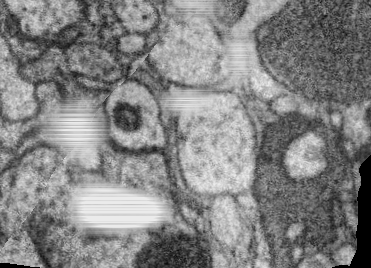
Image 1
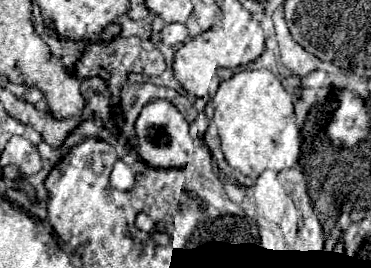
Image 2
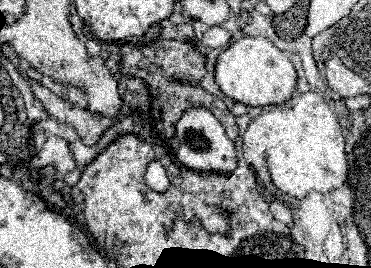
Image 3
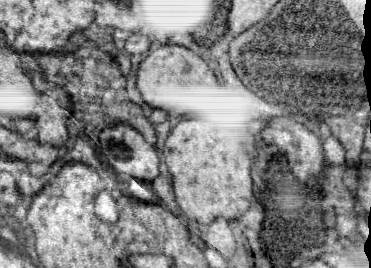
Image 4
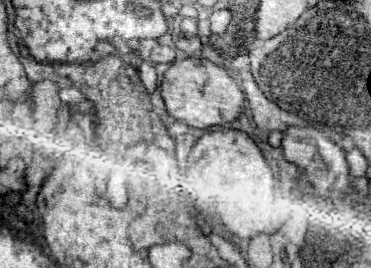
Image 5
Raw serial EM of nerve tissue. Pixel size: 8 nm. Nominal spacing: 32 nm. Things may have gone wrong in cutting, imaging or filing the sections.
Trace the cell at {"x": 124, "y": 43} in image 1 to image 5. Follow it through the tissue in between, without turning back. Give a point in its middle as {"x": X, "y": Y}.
{"x": 160, "y": 54}

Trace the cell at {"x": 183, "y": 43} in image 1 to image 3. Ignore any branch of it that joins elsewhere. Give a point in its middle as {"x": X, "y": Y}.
{"x": 254, "y": 72}

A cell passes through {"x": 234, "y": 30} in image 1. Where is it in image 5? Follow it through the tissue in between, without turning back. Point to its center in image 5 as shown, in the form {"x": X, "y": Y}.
{"x": 283, "y": 4}

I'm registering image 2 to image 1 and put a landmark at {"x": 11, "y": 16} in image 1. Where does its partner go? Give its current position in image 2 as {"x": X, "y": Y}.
{"x": 49, "y": 17}

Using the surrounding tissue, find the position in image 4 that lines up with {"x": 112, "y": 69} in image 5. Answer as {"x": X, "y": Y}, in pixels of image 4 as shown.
{"x": 89, "y": 60}

